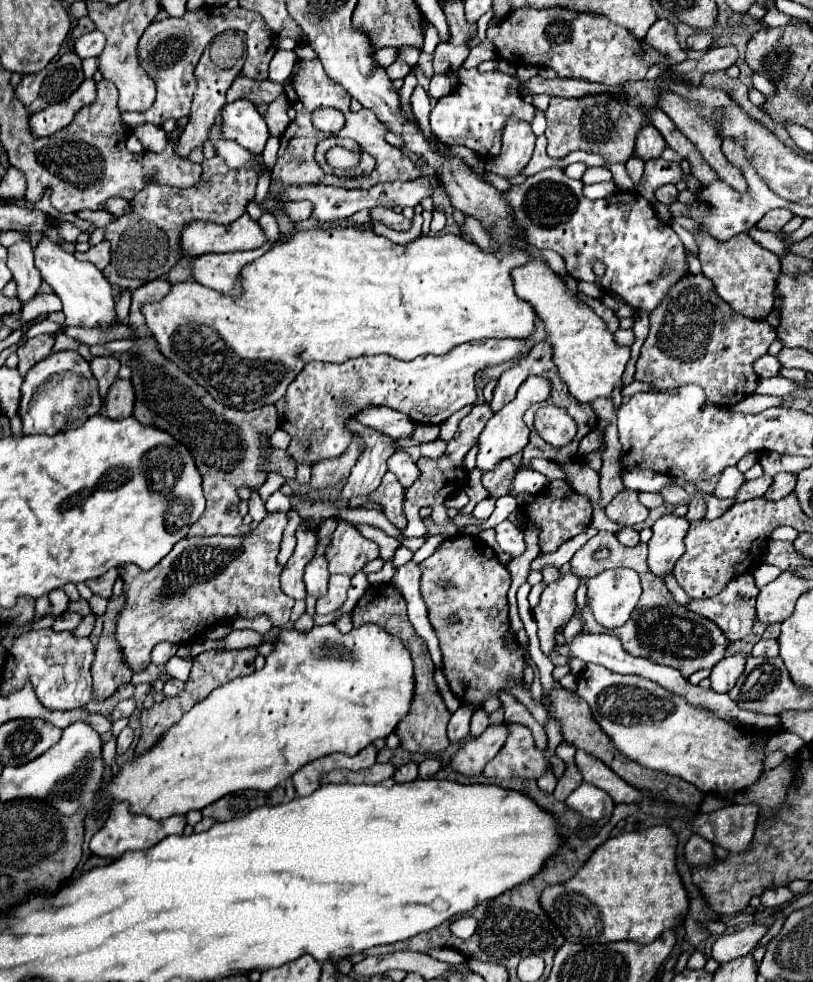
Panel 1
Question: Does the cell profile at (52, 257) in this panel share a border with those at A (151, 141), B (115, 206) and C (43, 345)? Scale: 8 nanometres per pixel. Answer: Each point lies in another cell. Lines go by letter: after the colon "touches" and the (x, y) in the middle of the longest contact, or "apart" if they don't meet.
A: apart
B: apart
C: apart

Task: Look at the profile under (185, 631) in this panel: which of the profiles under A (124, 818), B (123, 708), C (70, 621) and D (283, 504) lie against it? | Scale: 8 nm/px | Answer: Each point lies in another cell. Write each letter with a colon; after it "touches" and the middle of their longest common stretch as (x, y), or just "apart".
A: apart
B: apart
C: apart
D: touches (277, 512)

